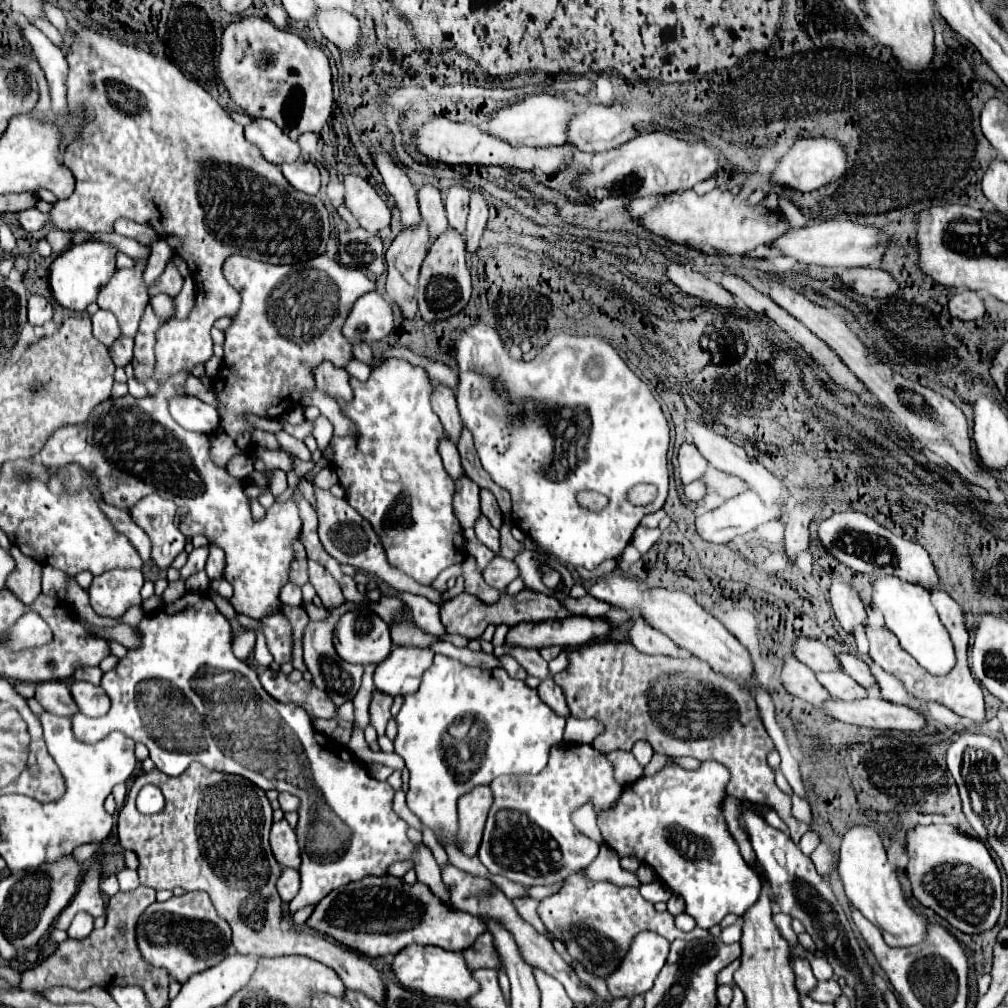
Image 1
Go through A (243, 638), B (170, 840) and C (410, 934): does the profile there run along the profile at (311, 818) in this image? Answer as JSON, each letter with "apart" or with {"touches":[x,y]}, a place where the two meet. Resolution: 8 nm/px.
{"A":{"touches":[231,643]},"B":{"touches":[208,768]},"C":{"touches":[350,882]}}

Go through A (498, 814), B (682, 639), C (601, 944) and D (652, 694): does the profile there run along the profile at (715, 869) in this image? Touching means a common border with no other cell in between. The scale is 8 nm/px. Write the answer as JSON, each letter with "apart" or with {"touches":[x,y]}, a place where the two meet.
{"A":{"touches":[613,804]},"B":"apart","C":{"touches":[701,927]},"D":{"touches":[725,767]}}

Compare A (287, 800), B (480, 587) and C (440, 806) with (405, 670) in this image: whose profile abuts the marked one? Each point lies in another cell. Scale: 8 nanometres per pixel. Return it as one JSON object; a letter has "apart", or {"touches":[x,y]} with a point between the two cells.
{"A":"apart","B":"apart","C":{"touches":[421,677]}}

